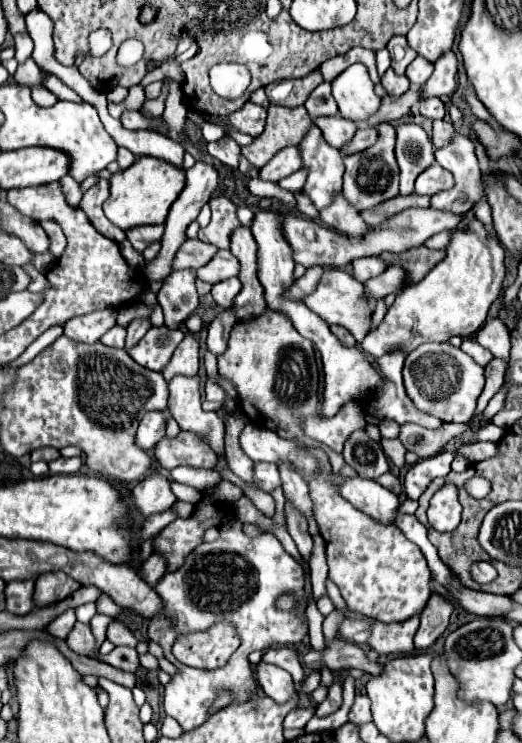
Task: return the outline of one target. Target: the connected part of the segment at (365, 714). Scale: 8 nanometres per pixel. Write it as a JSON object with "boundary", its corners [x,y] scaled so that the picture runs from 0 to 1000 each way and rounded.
{"boundary":[[[682,935],[678,949],[670,954],[670,970],[678,976],[697,976],[713,970],[713,960],[709,960],[709,941],[701,935]]]}

